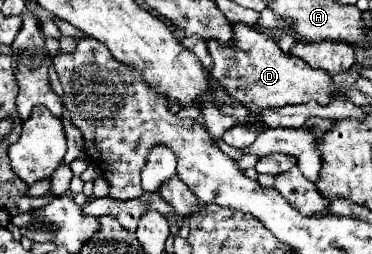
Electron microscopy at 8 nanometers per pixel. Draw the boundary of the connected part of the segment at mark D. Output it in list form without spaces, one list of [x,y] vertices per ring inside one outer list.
[[[234,24],[234,40],[234,46],[206,42],[208,52],[214,60],[212,78],[220,80],[220,84],[224,84],[224,88],[232,92],[236,100],[248,104],[254,116],[260,108],[280,108],[286,104],[300,104],[310,100],[326,106],[332,98],[348,100],[348,96],[344,96],[332,82],[332,76],[328,76],[320,68],[310,68],[308,64],[304,64],[304,60],[296,60],[284,54],[278,44],[266,34],[256,32],[254,28],[244,24]]]

